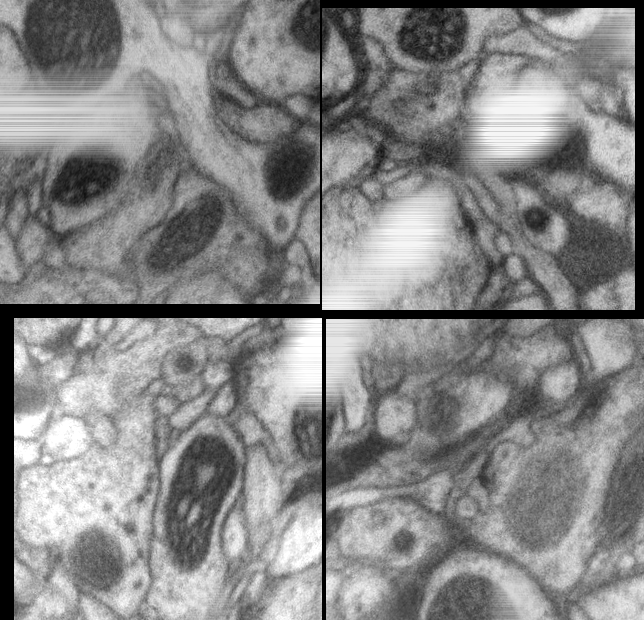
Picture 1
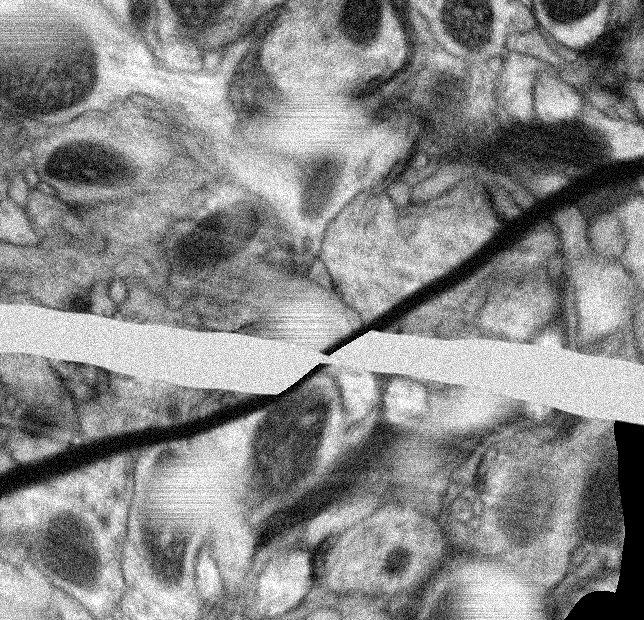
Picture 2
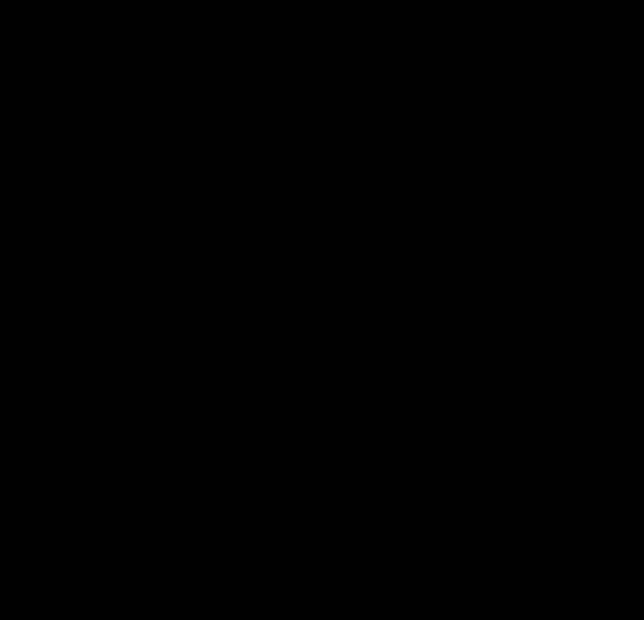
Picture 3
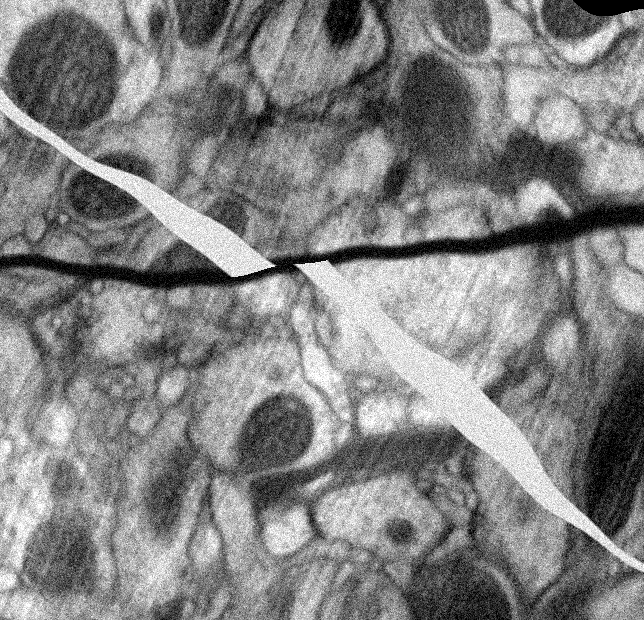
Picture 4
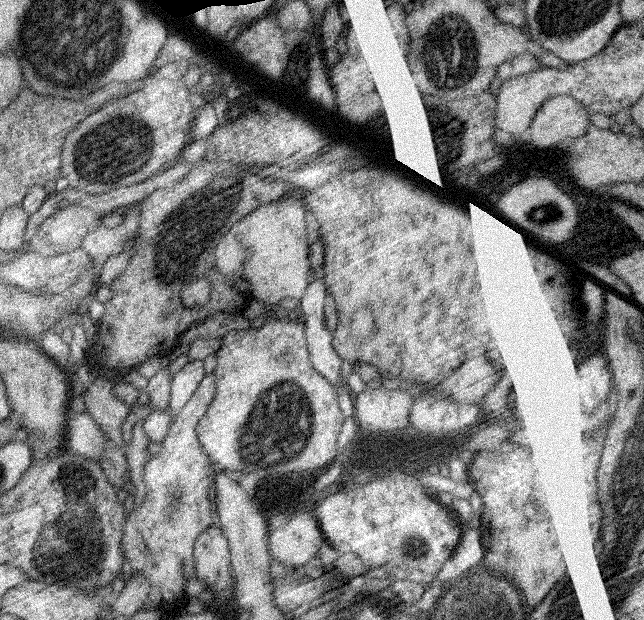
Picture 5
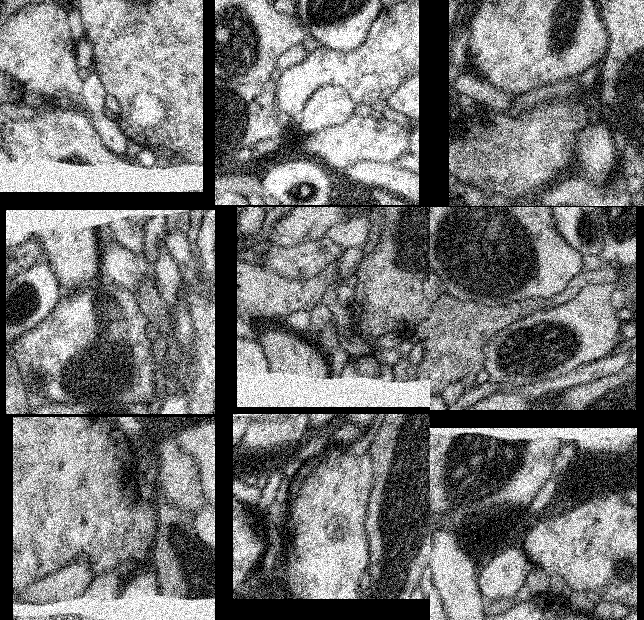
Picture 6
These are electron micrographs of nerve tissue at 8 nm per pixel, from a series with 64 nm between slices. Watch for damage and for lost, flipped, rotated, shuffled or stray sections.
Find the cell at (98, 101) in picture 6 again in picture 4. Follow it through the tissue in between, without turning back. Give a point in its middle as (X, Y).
(321, 372)

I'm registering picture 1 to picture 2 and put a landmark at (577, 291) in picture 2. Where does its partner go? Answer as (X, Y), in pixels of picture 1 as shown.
(586, 342)

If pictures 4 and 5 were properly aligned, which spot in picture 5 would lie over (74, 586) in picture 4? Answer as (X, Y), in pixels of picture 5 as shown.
(80, 580)

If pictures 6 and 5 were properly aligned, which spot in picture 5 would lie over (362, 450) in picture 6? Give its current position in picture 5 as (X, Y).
(588, 441)

